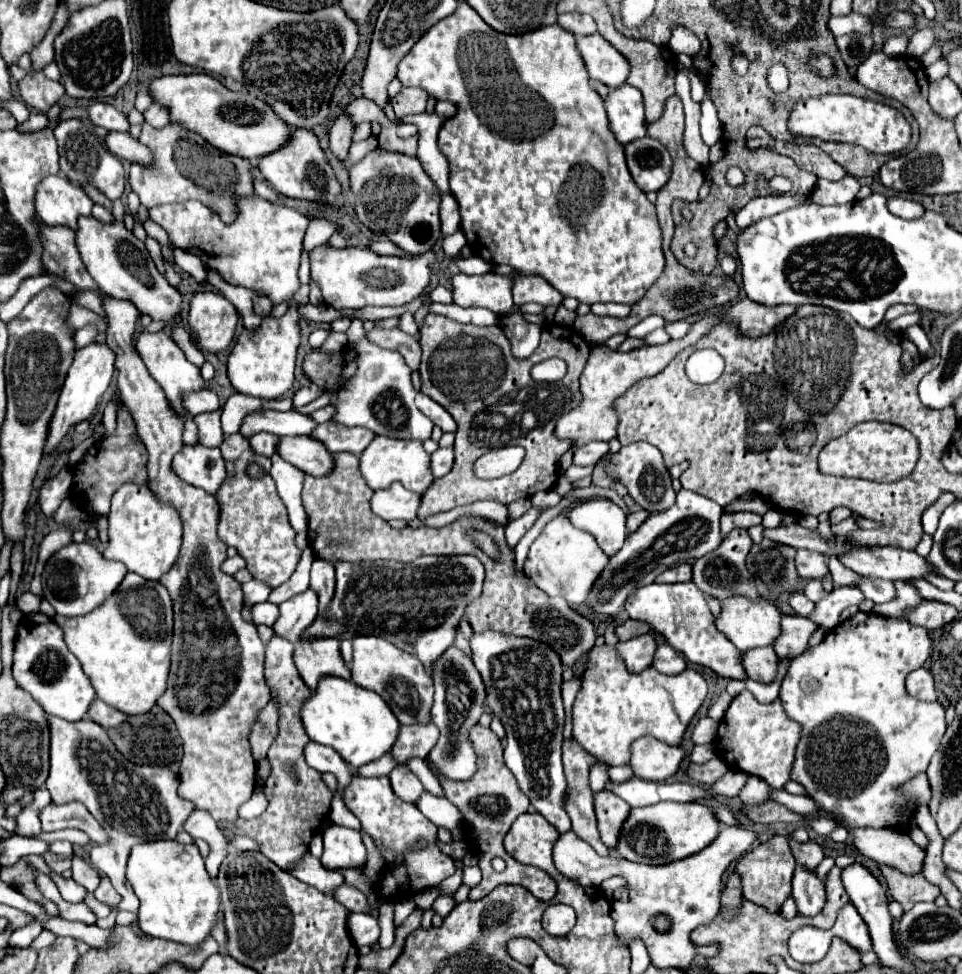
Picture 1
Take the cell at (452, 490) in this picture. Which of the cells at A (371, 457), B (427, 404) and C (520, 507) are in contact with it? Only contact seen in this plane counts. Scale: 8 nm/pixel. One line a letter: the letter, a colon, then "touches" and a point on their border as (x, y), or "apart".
A: touches (428, 487)
B: touches (443, 407)
C: touches (518, 499)

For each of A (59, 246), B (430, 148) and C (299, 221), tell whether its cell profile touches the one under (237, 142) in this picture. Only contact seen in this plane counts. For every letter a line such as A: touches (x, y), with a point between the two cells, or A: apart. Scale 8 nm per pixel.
A: apart
B: apart
C: apart

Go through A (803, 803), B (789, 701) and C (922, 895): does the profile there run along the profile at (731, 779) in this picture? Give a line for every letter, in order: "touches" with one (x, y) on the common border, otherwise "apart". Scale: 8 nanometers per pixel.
A: apart
B: apart
C: apart

